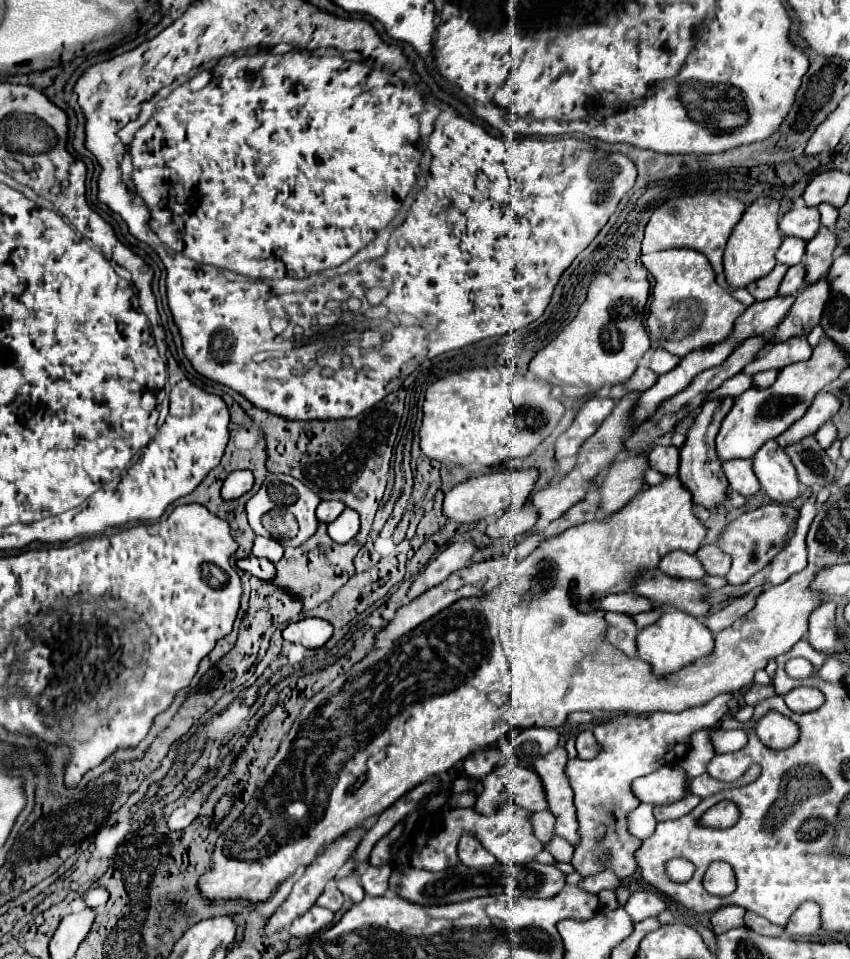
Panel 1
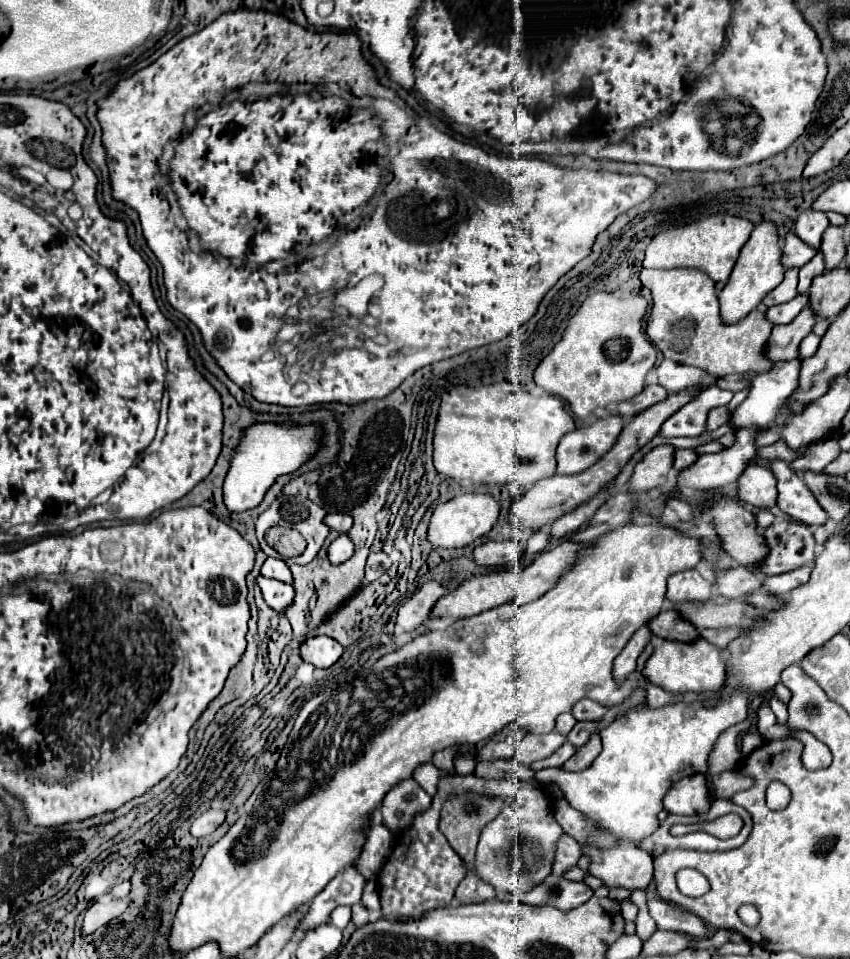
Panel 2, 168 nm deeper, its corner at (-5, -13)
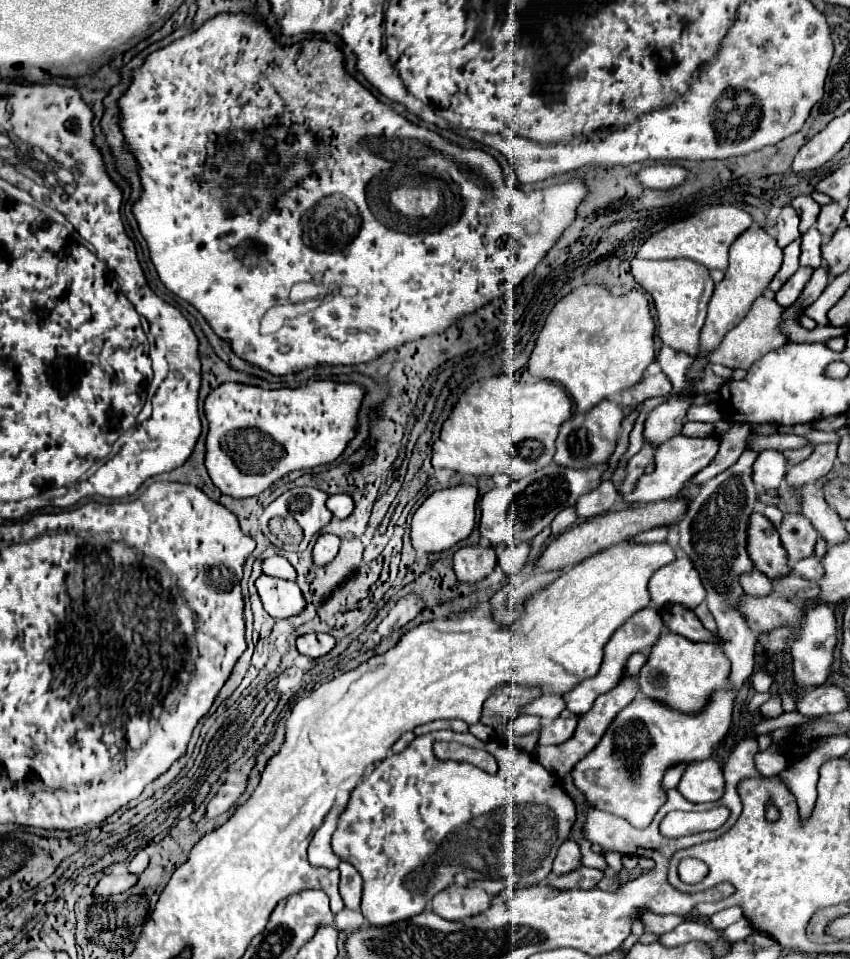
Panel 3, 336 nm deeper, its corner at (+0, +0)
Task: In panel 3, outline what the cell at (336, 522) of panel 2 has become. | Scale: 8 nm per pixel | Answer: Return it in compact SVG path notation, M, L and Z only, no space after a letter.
M330 495L326 507L332 511L336 519L346 519L354 511L354 501L348 495Z

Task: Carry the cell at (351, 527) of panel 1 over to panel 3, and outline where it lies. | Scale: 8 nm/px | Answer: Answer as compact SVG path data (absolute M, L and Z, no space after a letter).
M320 535L314 545L312 559L318 563L318 567L324 567L336 557L338 547L340 547L340 539L336 535Z

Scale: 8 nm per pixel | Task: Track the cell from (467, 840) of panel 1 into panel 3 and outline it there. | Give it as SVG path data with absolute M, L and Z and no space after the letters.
M450 887L432 899L432 911L448 921L460 921L478 915L490 907L490 895L474 887Z

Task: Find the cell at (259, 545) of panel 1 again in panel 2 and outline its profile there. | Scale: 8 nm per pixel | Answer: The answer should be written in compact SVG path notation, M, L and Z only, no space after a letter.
M267 558L265 560L265 564L261 568L261 576L275 578L275 580L291 584L291 570L289 570L289 566L283 560L277 560L277 558Z

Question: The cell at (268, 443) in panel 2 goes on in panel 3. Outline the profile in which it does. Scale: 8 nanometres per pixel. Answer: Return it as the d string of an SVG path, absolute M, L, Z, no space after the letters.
M314 381L296 389L262 389L244 383L222 383L212 389L204 401L208 419L206 455L204 465L212 483L230 497L254 497L272 487L278 479L292 471L312 469L318 465L334 463L358 431L358 411L366 391L356 383Z

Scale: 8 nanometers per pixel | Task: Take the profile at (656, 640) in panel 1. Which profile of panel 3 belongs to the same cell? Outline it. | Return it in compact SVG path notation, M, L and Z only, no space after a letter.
M676 633L660 635L650 649L646 665L640 669L638 685L642 695L652 697L658 703L682 713L698 713L708 705L714 691L732 689L730 661L718 643L694 643Z

